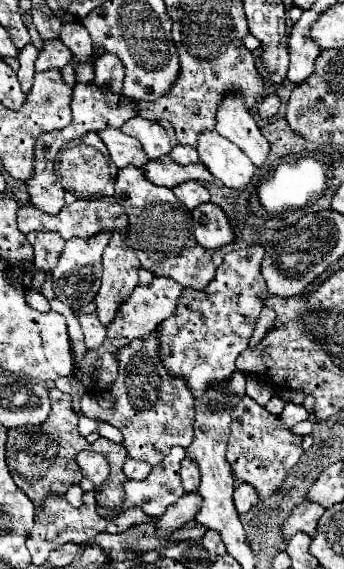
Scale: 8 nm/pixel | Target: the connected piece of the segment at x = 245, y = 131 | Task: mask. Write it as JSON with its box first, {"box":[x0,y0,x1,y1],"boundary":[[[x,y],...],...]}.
{"box":[216,91,268,167],"boundary":[[[228,91],[224,101],[220,101],[220,109],[216,111],[216,127],[222,137],[238,145],[250,161],[260,167],[268,157],[268,141],[262,137],[250,109],[244,105],[244,97],[236,91]]]}

